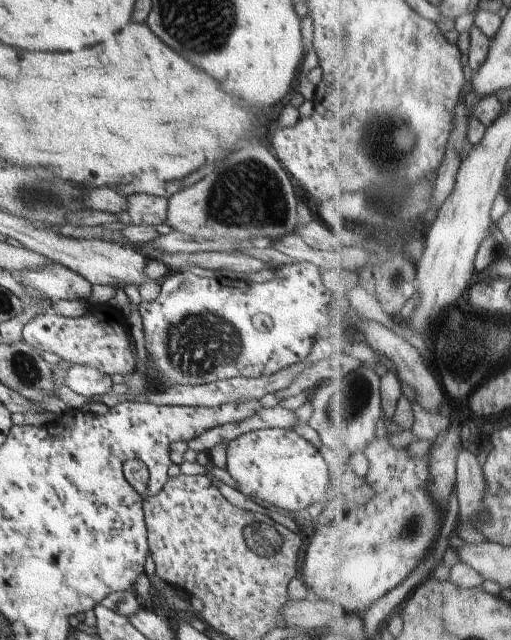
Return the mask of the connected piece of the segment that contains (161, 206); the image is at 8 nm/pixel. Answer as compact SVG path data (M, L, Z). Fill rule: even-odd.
M132 194L127 197L127 209L117 214L119 222L155 227L166 221L168 199L151 194Z

